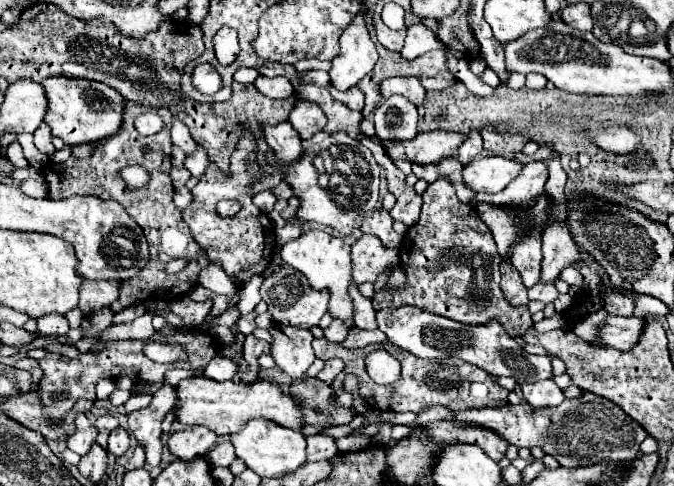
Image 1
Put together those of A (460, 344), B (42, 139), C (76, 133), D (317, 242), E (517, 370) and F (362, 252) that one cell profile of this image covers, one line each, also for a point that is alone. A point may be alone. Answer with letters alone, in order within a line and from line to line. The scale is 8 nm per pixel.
A E
B
C
D
F

